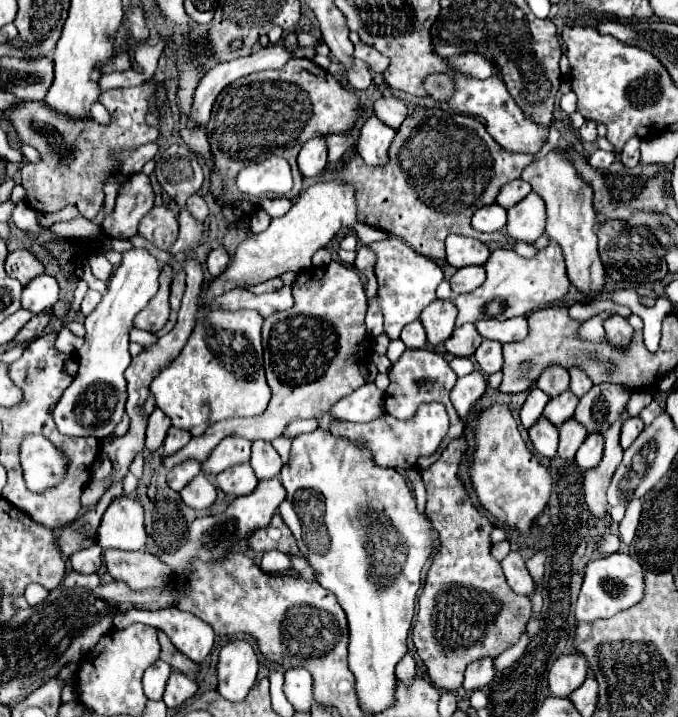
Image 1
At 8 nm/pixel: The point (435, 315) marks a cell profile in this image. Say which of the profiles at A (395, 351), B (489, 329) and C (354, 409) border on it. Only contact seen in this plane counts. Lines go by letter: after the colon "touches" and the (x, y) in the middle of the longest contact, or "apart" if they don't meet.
A: apart
B: apart
C: apart

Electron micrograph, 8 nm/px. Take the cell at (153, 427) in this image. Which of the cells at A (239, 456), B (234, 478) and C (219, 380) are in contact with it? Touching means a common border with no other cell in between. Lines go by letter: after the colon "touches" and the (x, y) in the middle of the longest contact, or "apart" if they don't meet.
A: apart
B: apart
C: touches (165, 414)

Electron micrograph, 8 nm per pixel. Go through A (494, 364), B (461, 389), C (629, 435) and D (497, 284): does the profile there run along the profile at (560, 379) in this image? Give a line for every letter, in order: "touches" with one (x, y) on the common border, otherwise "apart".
A: apart
B: apart
C: apart
D: apart

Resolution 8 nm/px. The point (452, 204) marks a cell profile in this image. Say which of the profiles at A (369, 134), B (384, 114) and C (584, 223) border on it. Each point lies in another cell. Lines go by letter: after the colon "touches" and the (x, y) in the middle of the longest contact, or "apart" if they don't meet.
A: touches (376, 165)
B: touches (403, 122)
C: touches (524, 168)

